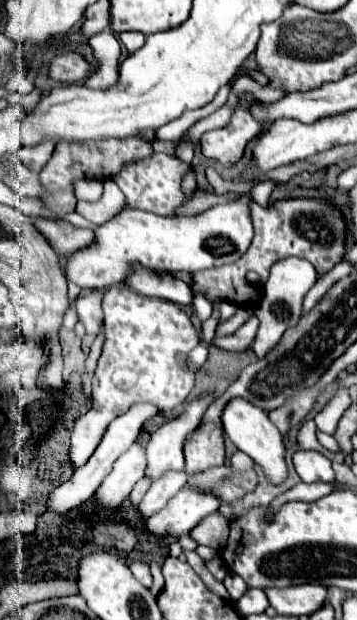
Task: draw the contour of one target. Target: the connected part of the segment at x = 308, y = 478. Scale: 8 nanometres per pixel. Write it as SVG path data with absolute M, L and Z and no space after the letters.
M298 450L294 452L294 468L304 482L334 482L334 470L330 460L320 452Z

